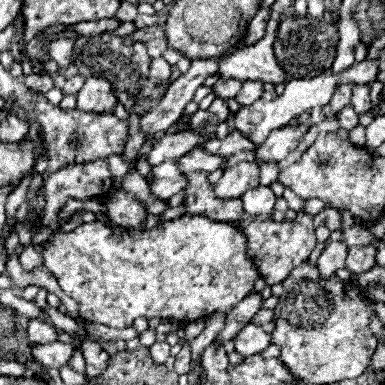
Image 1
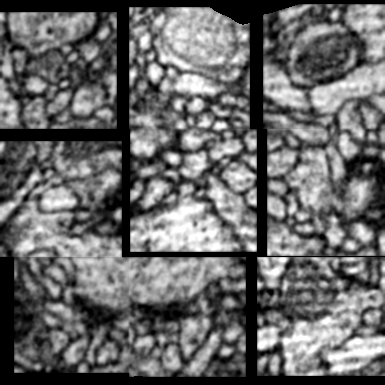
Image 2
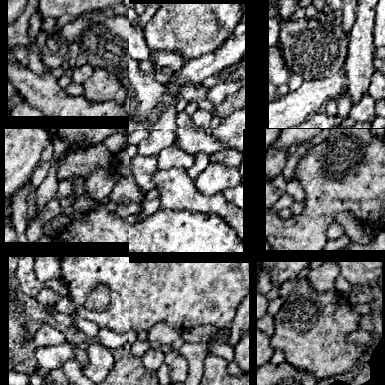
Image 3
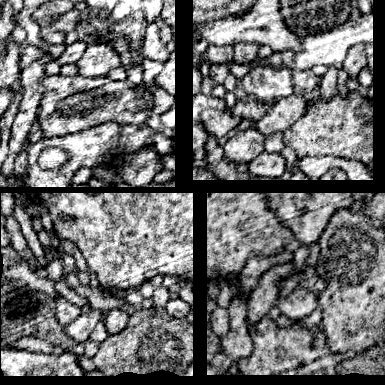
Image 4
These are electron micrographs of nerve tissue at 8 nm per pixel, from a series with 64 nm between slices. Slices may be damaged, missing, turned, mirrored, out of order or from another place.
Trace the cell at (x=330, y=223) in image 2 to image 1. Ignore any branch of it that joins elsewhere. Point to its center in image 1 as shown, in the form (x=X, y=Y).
(x=332, y=218)

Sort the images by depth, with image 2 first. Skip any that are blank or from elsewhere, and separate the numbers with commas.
2, 4, 1, 3

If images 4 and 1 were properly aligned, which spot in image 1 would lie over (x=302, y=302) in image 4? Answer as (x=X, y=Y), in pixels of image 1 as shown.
(x=257, y=340)

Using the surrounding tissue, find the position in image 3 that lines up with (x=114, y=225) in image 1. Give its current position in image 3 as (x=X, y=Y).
(x=120, y=206)

